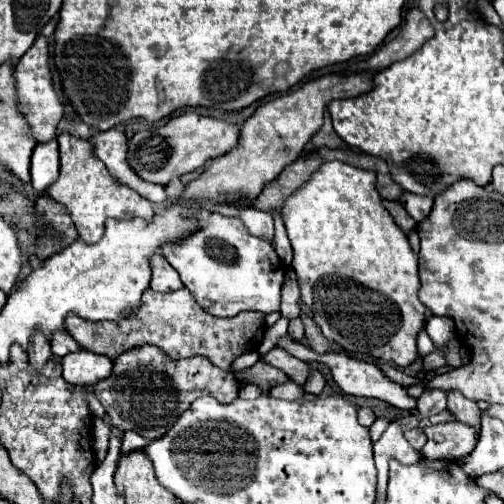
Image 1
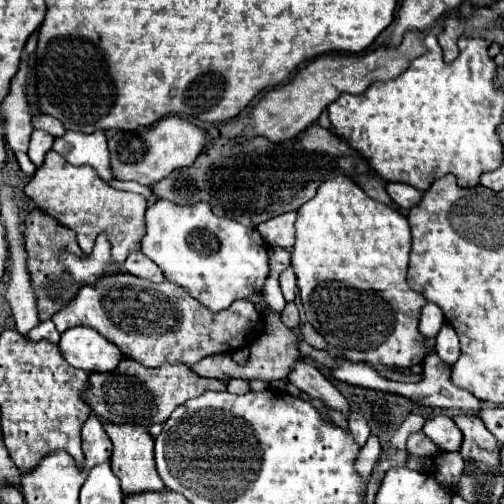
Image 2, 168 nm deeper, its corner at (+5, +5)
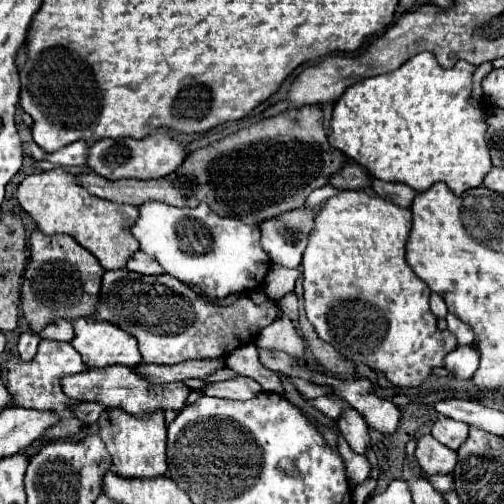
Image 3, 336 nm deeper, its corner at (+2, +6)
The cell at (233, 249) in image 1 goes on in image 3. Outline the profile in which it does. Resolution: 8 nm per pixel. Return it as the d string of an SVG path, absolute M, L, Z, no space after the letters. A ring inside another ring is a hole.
M146 202L140 206L140 218L132 226L132 234L140 242L140 250L154 258L164 268L164 272L184 284L198 286L212 302L222 302L224 298L236 292L260 288L270 268L270 258L260 246L258 226L248 226L236 218L220 218L204 204L196 208L176 208L164 202Z

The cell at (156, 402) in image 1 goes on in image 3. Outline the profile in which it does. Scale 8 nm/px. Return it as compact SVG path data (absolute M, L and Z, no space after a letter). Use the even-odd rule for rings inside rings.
M106 366L106 368L88 368L82 374L62 378L62 390L66 396L70 396L76 402L100 402L106 408L122 408L124 412L144 418L156 410L174 410L180 412L186 406L190 386L184 382L172 382L172 384L152 384L144 376L140 376L134 368L128 366Z

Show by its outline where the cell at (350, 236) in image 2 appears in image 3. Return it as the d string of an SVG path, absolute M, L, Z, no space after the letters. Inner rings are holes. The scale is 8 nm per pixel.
M340 190L322 202L302 258L304 306L318 336L332 344L344 358L362 362L382 372L394 386L416 388L432 368L442 366L444 356L456 348L454 336L436 328L436 316L428 308L430 288L406 262L406 240L412 228L410 208L394 206L390 200L364 190Z

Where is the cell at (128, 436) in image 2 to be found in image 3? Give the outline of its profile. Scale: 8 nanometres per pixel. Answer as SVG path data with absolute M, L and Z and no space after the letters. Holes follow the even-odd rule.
M104 410L98 418L98 432L114 460L114 472L122 478L158 478L166 474L166 424L164 412L146 418L128 416L124 410Z

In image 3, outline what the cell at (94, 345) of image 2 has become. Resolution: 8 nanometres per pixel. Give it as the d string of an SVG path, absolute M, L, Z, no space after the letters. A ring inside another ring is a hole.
M76 318L72 320L72 324L74 338L70 344L80 352L88 368L104 368L112 364L134 368L142 362L136 338L120 330L118 326L110 322L96 322L90 318Z

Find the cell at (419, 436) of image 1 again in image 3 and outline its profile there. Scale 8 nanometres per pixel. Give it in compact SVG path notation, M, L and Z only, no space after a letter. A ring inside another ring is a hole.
M422 436L416 444L416 452L414 452L420 468L430 476L430 474L446 474L452 472L458 456L454 450L448 450L444 444L436 442L436 438L432 436Z

